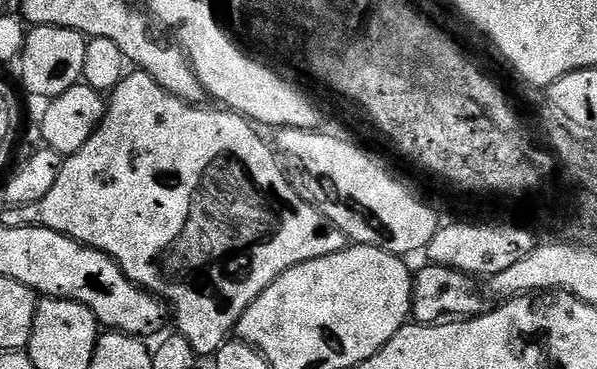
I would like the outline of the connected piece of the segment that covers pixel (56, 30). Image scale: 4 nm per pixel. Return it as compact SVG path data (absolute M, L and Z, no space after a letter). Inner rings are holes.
M32 26L27 29L24 48L18 57L20 80L32 96L55 98L81 83L86 66L89 37L62 26Z

